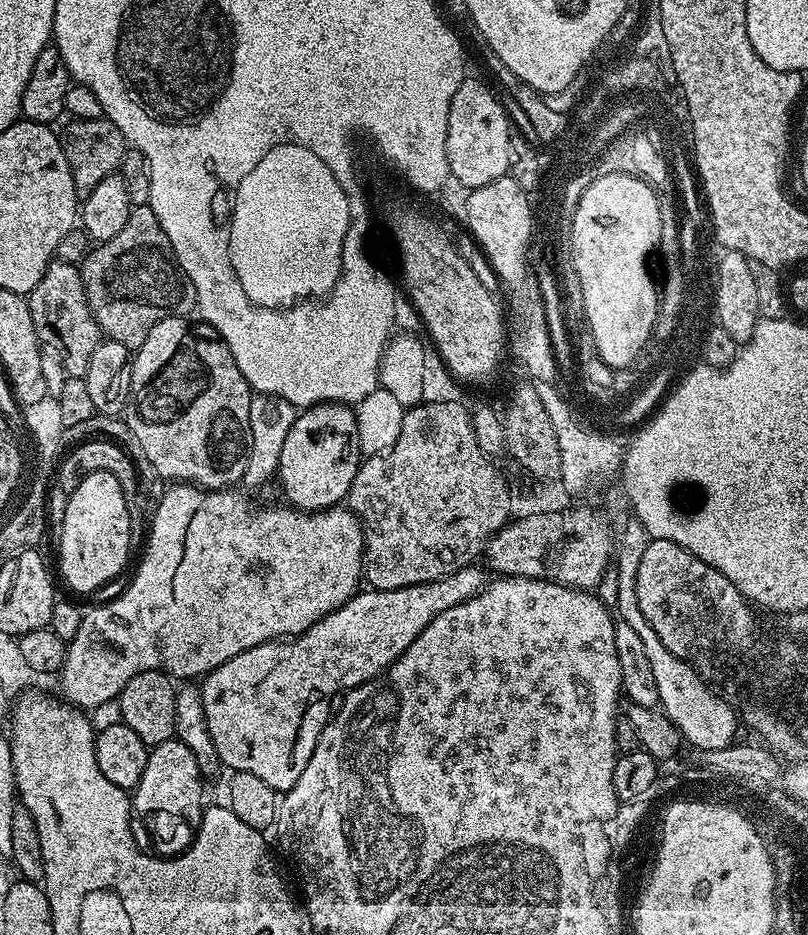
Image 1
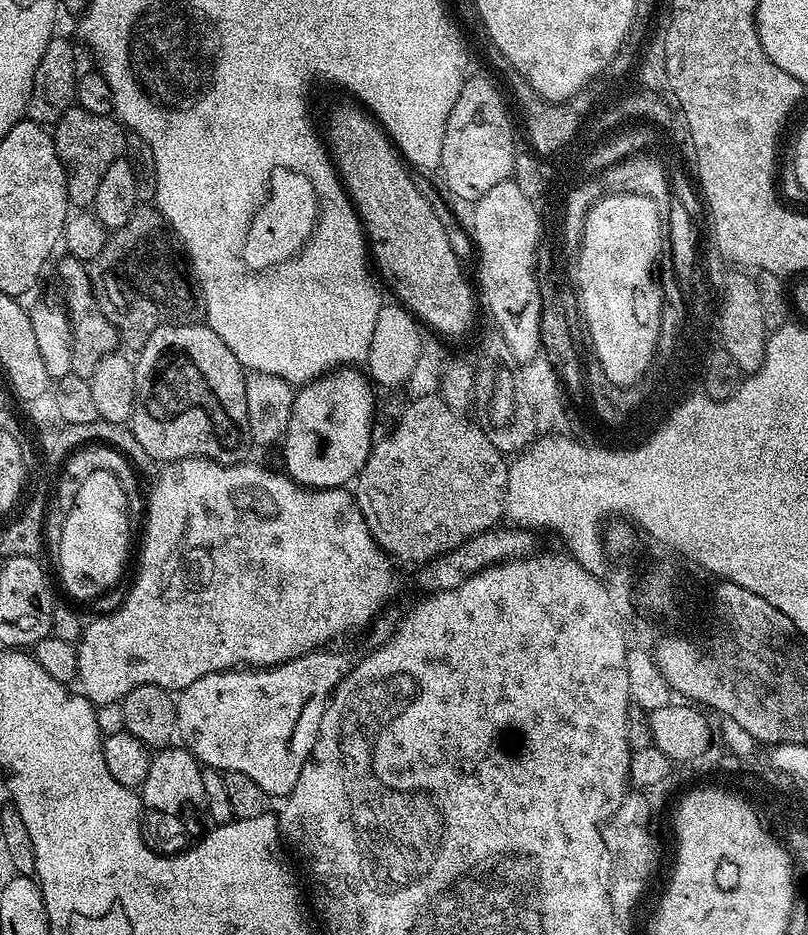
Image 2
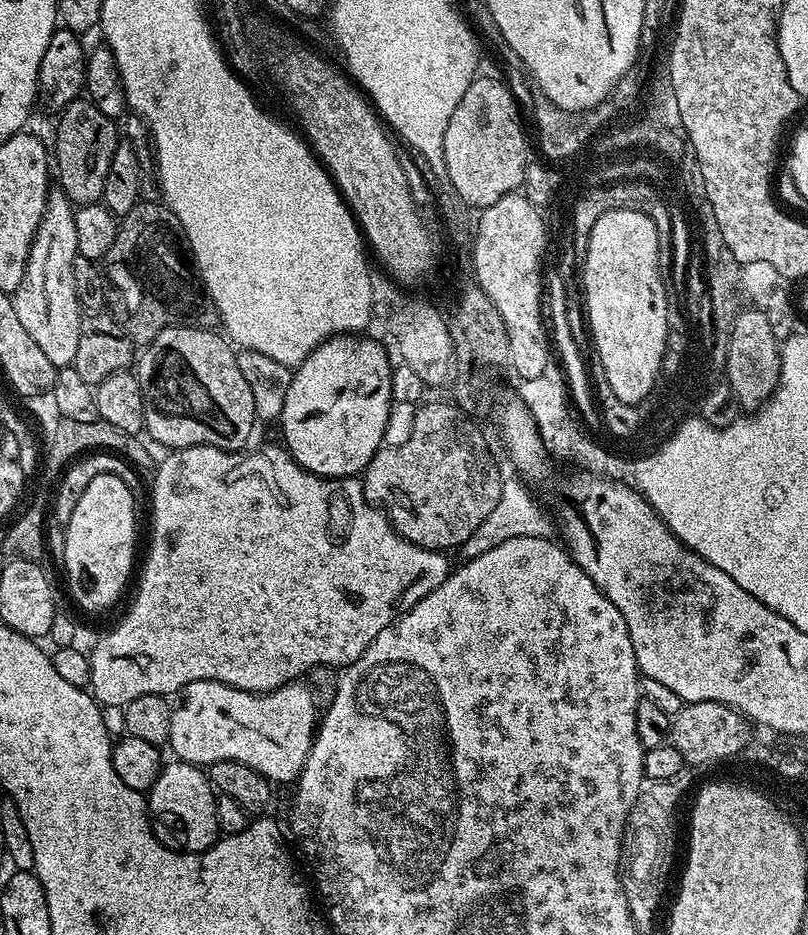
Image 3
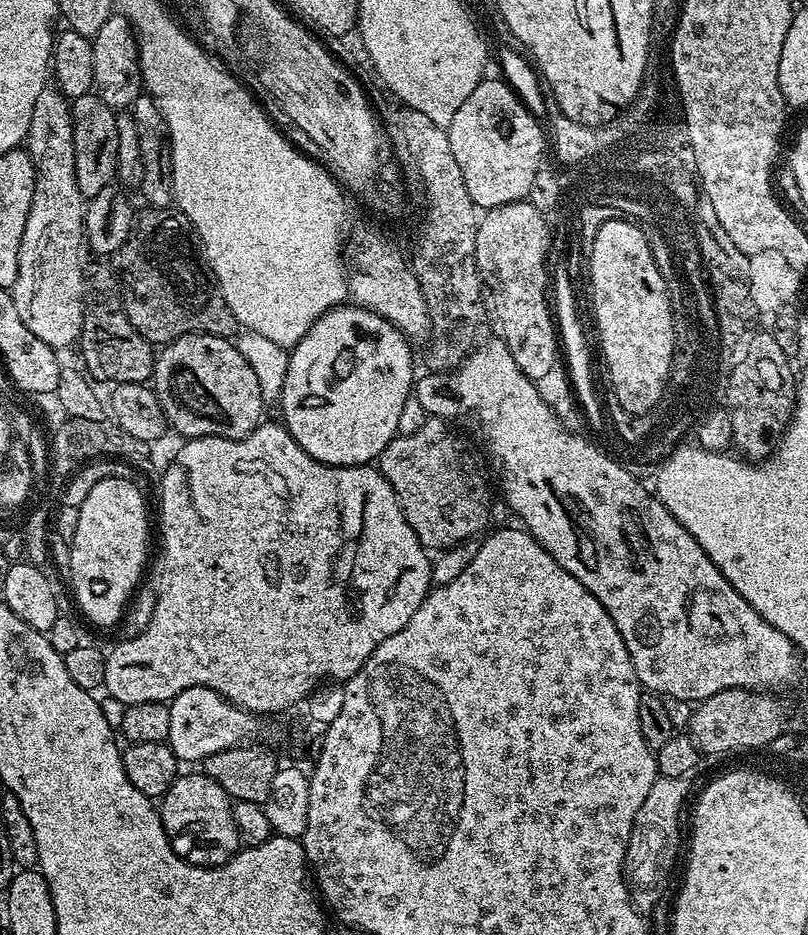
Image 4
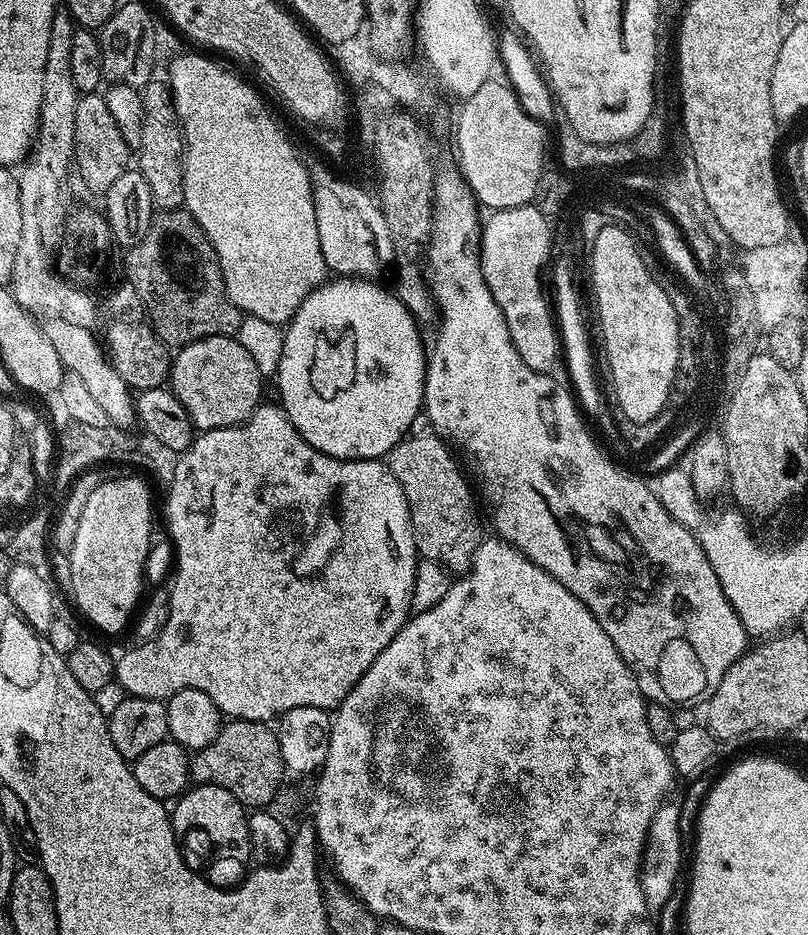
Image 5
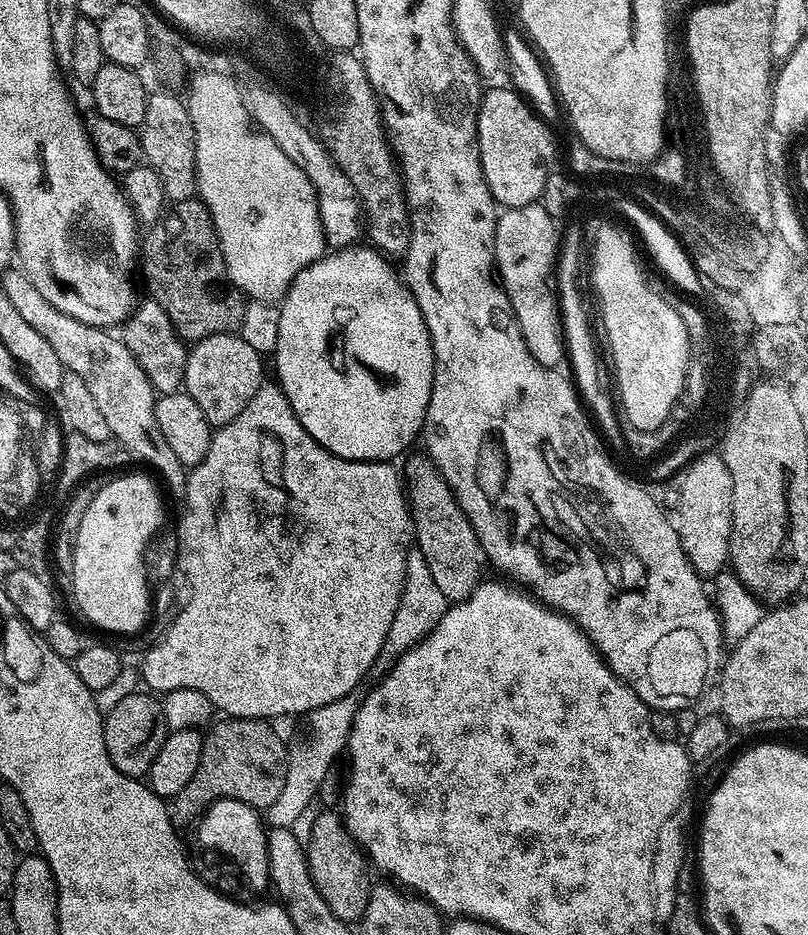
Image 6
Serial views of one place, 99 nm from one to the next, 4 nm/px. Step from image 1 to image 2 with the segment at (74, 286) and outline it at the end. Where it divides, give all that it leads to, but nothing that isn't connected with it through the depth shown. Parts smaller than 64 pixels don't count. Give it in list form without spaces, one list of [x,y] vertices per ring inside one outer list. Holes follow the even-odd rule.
[[[67,254],[61,255],[61,260],[55,261],[56,280],[64,287],[63,307],[67,311],[69,322],[72,324],[73,353],[71,355],[71,375],[81,376],[83,380],[89,380],[98,370],[98,362],[106,358],[111,352],[117,351],[118,337],[116,327],[102,314],[100,304],[96,300],[96,292],[92,289],[92,274],[89,265],[85,261]]]

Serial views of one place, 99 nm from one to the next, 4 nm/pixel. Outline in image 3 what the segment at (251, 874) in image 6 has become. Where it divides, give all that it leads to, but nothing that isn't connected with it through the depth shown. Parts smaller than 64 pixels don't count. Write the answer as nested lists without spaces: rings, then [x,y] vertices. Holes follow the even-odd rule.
[[[173,759],[161,767],[152,789],[146,794],[152,831],[160,835],[168,848],[197,854],[208,851],[221,835],[216,813],[217,793],[203,767]]]

